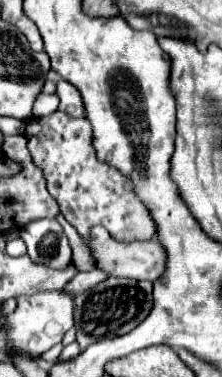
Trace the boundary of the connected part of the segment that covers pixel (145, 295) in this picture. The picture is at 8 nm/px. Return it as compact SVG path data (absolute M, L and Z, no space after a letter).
M107 278L105 282L93 286L91 290L75 296L75 328L77 342L81 348L89 346L89 342L101 338L113 338L117 334L127 334L133 330L153 306L151 296L153 284L147 280L131 280L131 278Z

